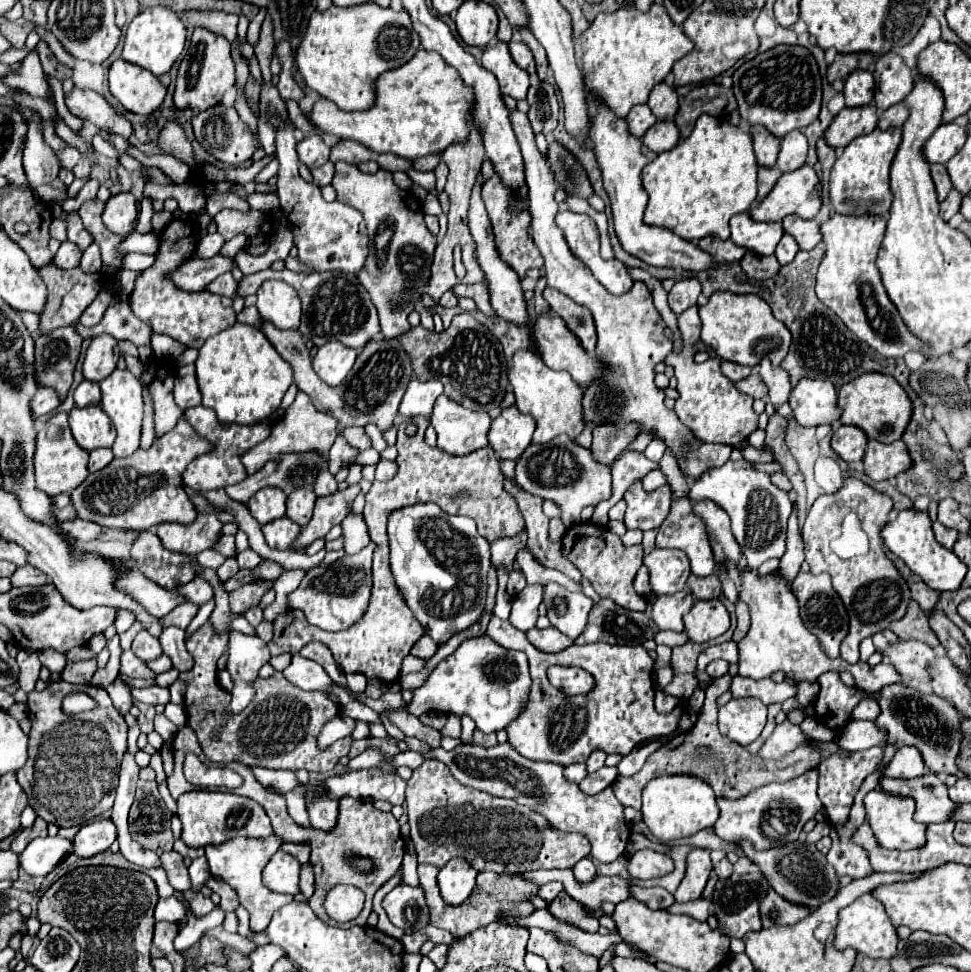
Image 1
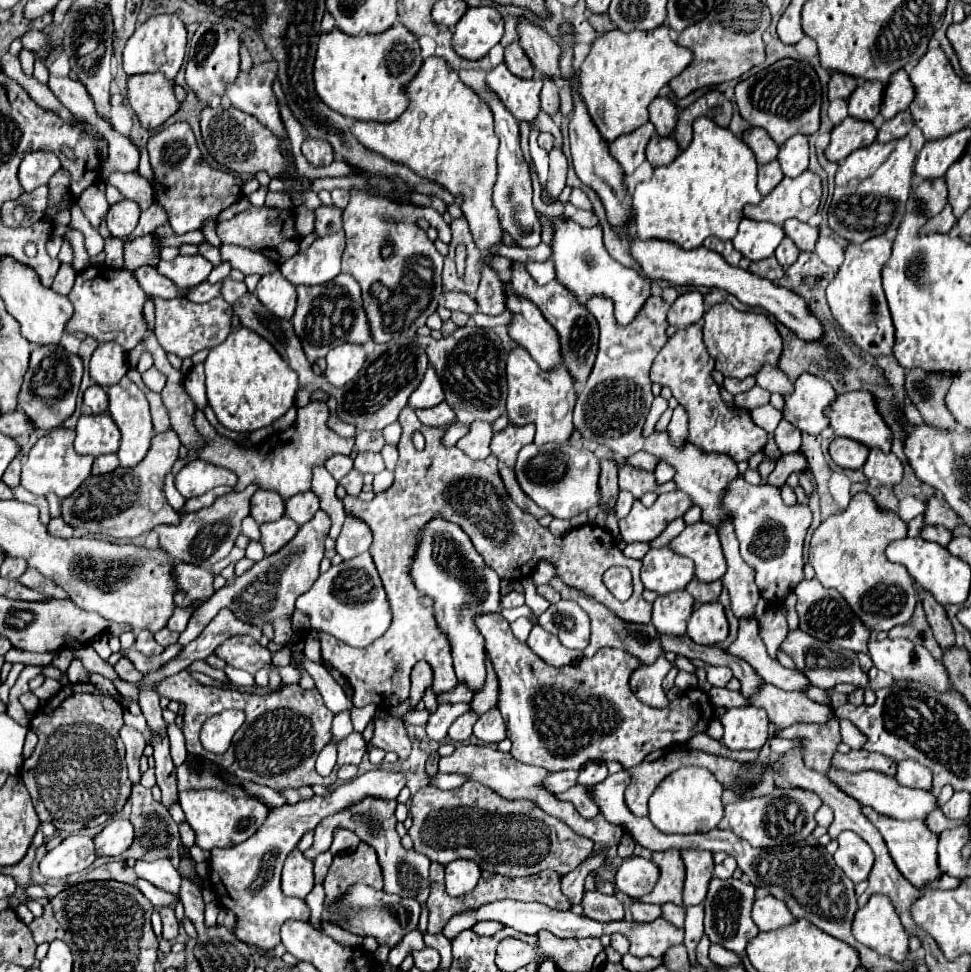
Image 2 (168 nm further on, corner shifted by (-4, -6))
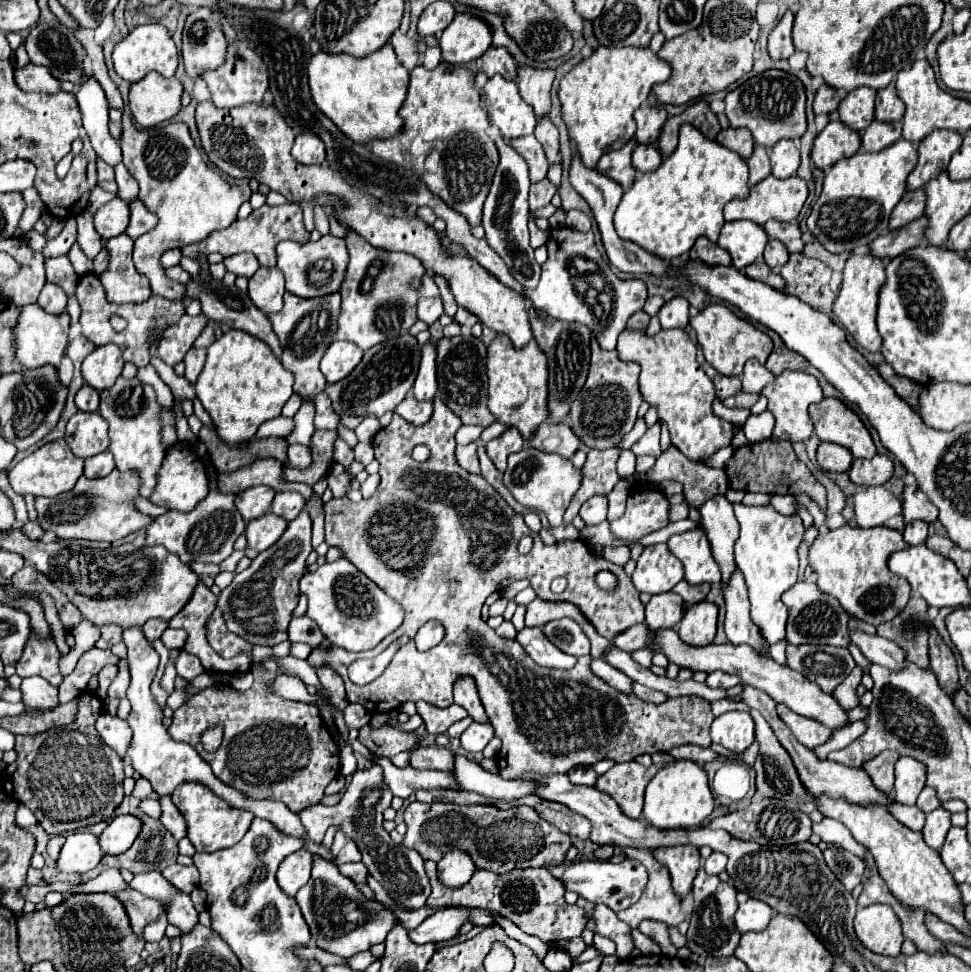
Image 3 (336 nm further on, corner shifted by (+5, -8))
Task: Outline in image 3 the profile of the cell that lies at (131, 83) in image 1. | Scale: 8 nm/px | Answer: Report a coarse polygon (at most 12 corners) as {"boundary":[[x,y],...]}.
{"boundary":[[147,73],[129,89],[131,115],[155,127],[179,113],[183,85]]}

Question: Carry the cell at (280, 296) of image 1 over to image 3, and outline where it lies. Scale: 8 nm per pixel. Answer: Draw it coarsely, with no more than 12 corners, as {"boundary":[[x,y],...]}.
{"boundary":[[261,267],[249,279],[249,297],[263,313],[283,307],[283,275]]}

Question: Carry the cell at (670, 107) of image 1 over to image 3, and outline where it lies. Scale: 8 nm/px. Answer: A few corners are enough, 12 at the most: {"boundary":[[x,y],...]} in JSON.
{"boundary":[[643,105],[635,111],[635,139],[655,143],[667,111]]}

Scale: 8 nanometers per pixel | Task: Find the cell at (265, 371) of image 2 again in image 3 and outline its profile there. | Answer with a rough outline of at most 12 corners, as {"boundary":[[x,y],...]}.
{"boundary":[[231,329],[195,391],[227,445],[281,415],[293,373]]}

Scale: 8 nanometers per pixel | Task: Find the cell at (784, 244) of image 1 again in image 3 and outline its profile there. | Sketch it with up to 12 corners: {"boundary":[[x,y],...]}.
{"boundary":[[769,239],[765,263],[773,269],[785,265],[789,251],[781,241]]}

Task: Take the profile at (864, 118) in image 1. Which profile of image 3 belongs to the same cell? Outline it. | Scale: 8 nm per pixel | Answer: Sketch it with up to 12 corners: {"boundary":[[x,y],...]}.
{"boundary":[[831,121],[813,143],[813,165],[827,169],[859,151],[861,135]]}

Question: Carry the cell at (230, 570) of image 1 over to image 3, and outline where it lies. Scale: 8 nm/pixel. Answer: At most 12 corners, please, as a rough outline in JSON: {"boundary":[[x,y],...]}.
{"boundary":[[167,627],[161,641],[167,649],[183,649],[187,633]]}

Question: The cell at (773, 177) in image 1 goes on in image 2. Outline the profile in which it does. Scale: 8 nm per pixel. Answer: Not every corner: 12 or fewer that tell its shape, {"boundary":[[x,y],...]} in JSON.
{"boundary":[[778,161],[758,167],[758,191],[768,195],[784,173]]}

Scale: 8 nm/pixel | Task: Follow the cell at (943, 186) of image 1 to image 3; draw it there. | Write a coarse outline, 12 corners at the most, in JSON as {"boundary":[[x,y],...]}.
{"boundary":[[923,189],[907,191],[891,213],[889,229],[919,219],[925,213]]}

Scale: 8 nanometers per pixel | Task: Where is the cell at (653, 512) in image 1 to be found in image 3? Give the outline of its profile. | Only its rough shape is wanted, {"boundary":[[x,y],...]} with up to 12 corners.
{"boundary":[[661,489],[631,491],[623,517],[609,523],[621,541],[663,529],[669,501]]}

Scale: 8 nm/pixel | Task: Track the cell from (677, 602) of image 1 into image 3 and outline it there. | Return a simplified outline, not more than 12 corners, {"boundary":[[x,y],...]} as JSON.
{"boundary":[[667,591],[645,605],[645,623],[651,631],[675,629],[685,601]]}

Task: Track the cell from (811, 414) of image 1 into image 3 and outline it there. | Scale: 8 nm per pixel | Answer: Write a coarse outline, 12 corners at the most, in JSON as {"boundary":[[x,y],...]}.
{"boundary":[[783,371],[763,389],[777,439],[807,441],[817,379]]}

